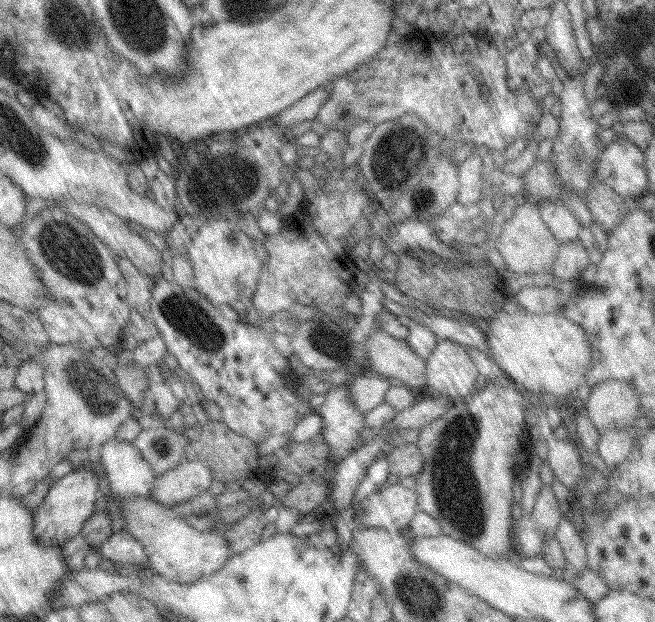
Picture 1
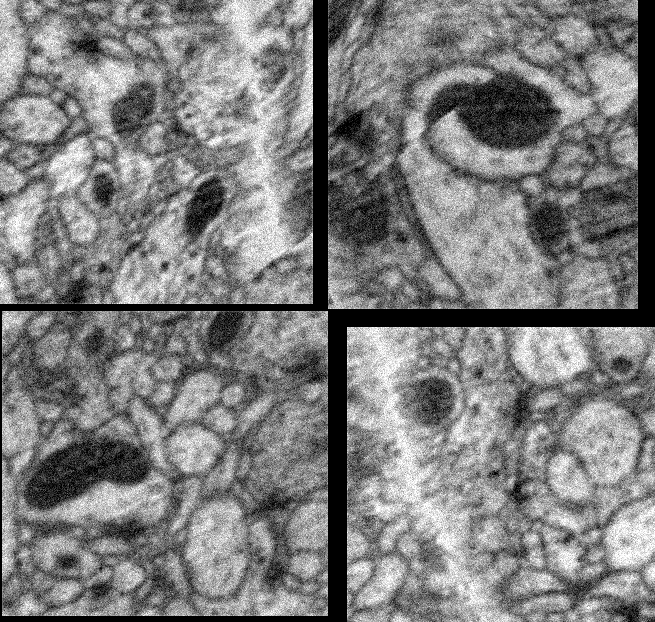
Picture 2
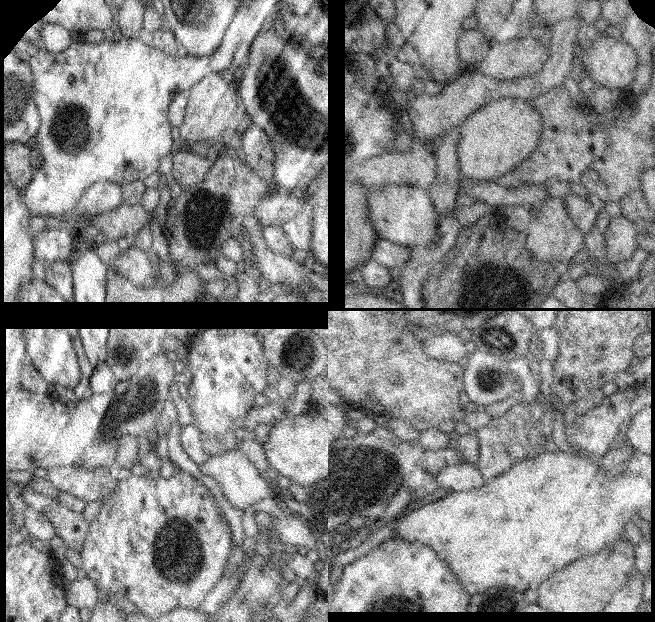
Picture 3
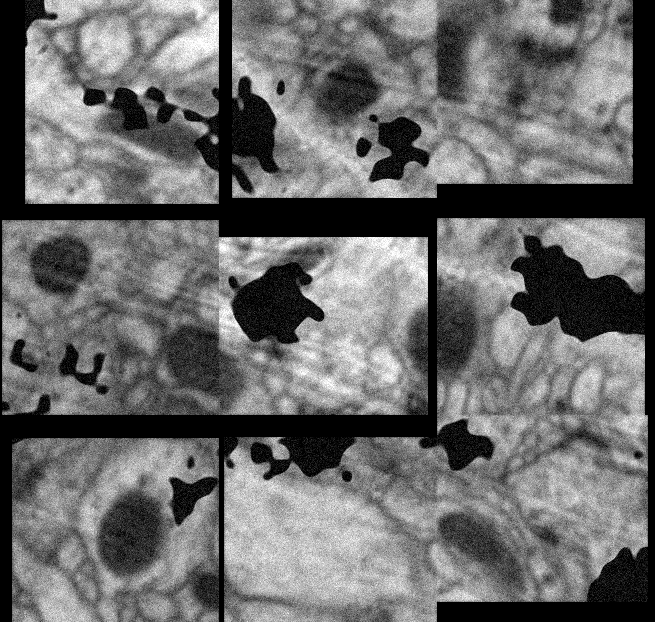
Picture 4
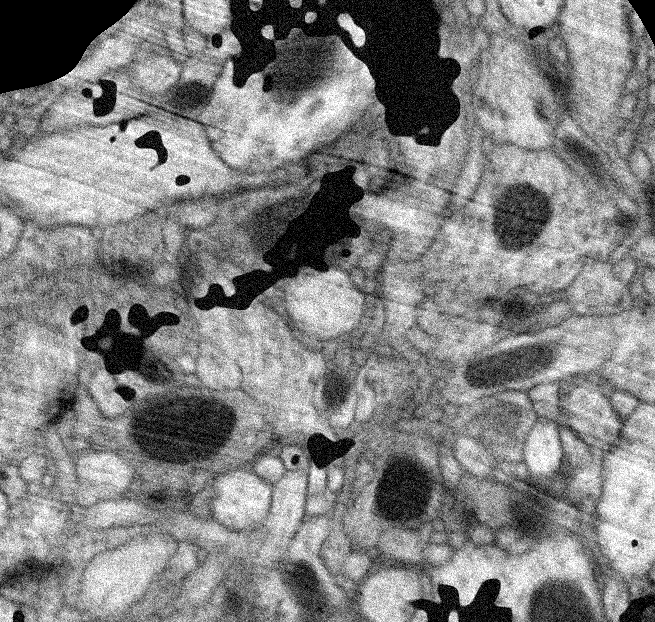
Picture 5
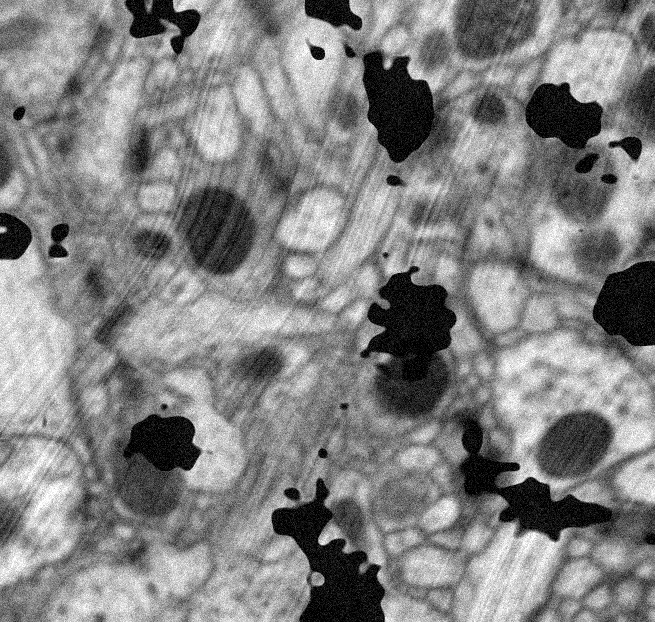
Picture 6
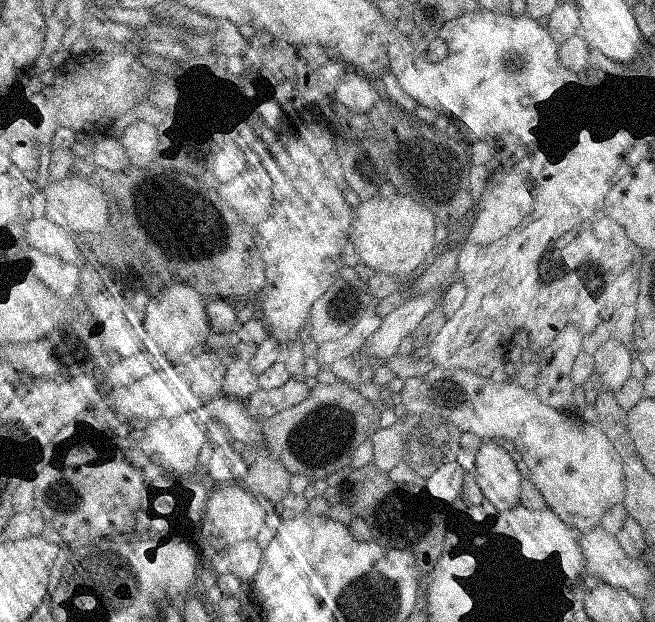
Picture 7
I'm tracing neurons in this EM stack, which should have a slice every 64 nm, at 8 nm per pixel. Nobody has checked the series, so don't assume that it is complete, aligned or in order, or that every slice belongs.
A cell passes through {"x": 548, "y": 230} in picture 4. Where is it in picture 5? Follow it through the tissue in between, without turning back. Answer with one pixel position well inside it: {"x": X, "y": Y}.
{"x": 113, "y": 581}

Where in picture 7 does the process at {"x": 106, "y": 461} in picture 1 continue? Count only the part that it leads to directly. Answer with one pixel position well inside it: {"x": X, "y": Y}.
{"x": 446, "y": 484}

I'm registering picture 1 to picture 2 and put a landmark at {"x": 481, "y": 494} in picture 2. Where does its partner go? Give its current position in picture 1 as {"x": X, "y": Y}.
{"x": 489, "y": 78}

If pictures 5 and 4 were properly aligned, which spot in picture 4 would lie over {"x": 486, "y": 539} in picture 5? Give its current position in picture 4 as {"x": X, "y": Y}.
{"x": 307, "y": 17}

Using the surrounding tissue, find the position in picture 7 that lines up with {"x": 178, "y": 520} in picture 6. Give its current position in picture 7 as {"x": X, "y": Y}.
{"x": 458, "y": 211}

